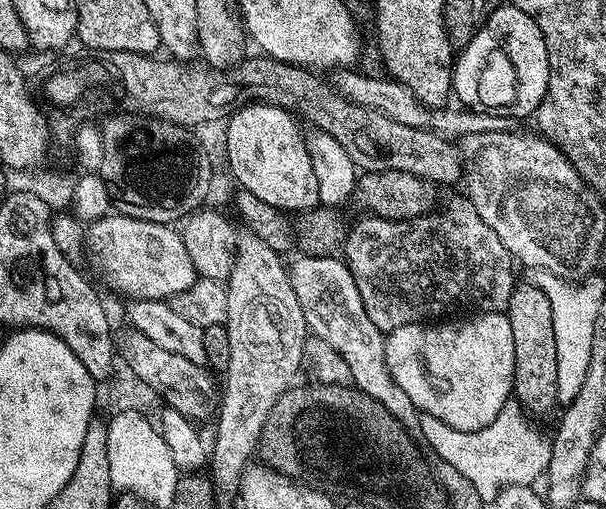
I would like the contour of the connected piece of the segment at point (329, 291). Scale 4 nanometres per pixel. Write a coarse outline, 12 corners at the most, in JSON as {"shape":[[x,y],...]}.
{"shape":[[300,256],[291,288],[312,337],[410,432],[420,410],[387,372],[386,335],[337,256]]}

